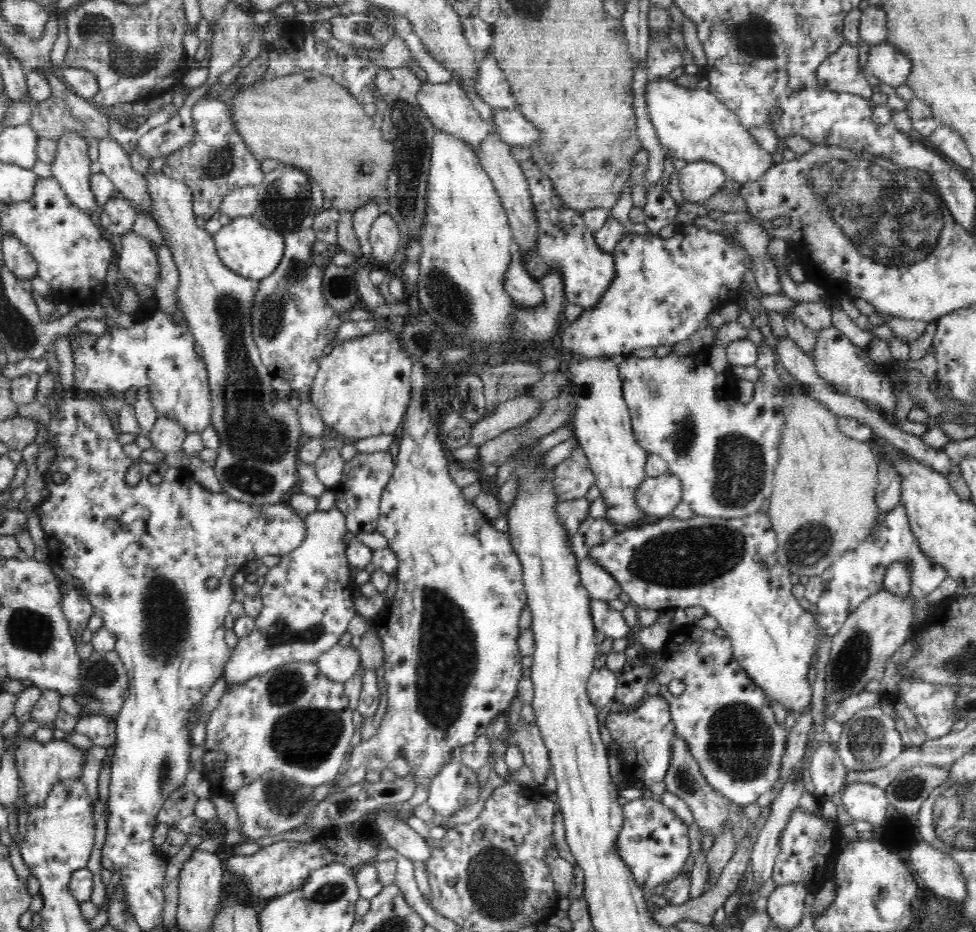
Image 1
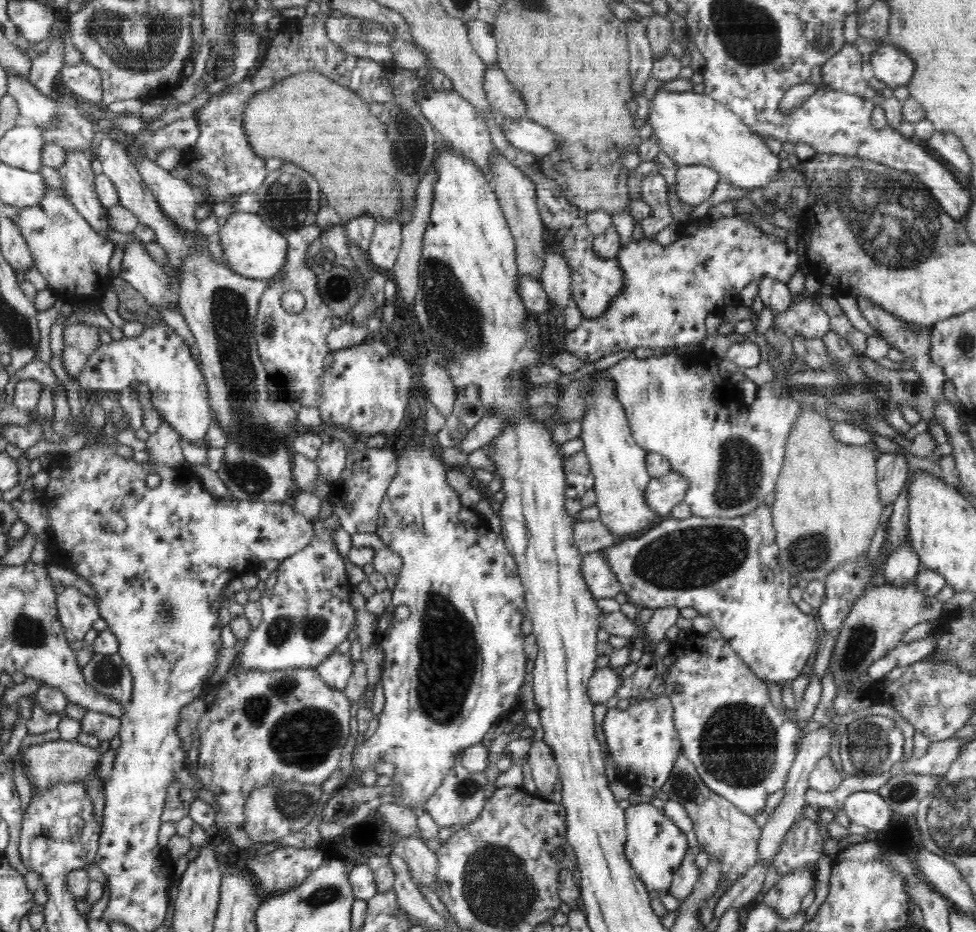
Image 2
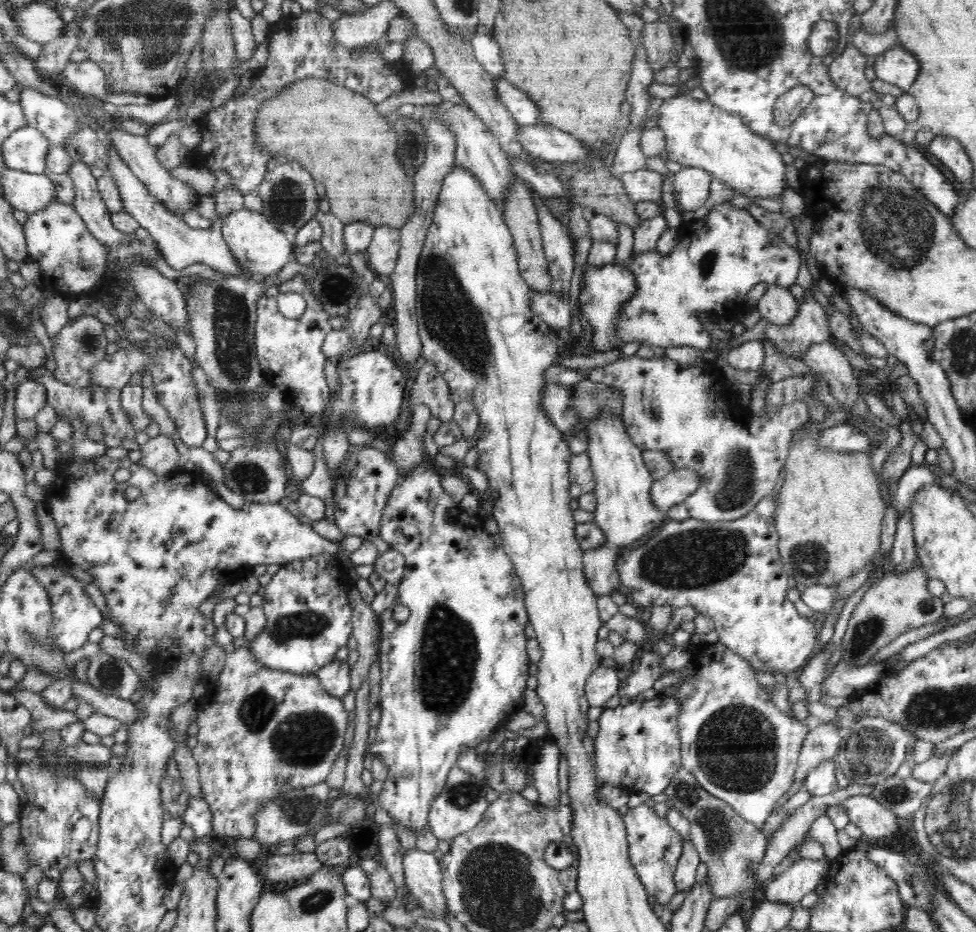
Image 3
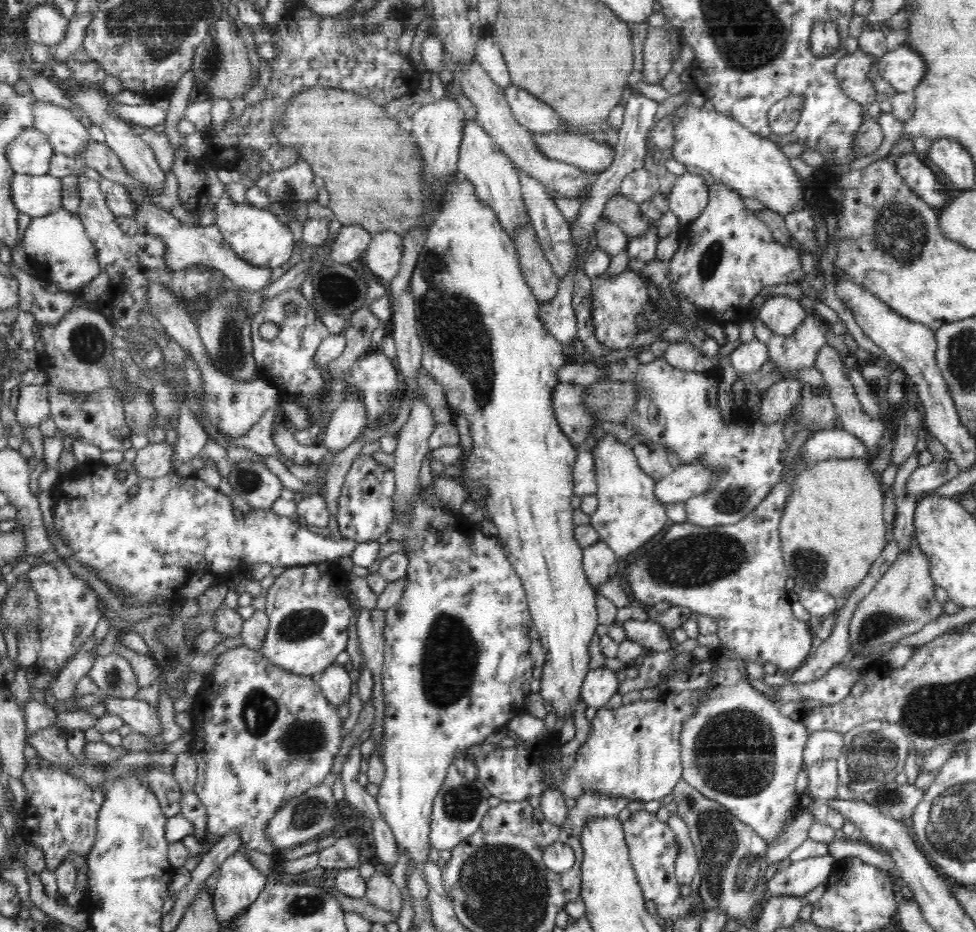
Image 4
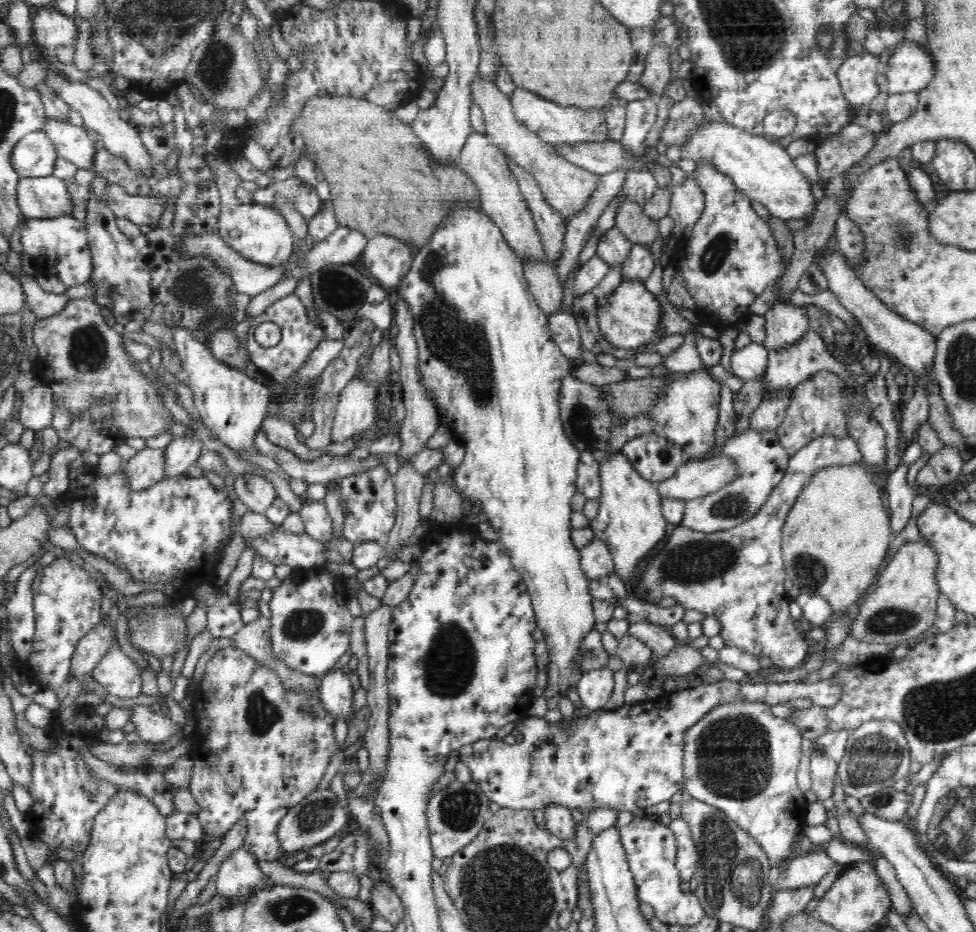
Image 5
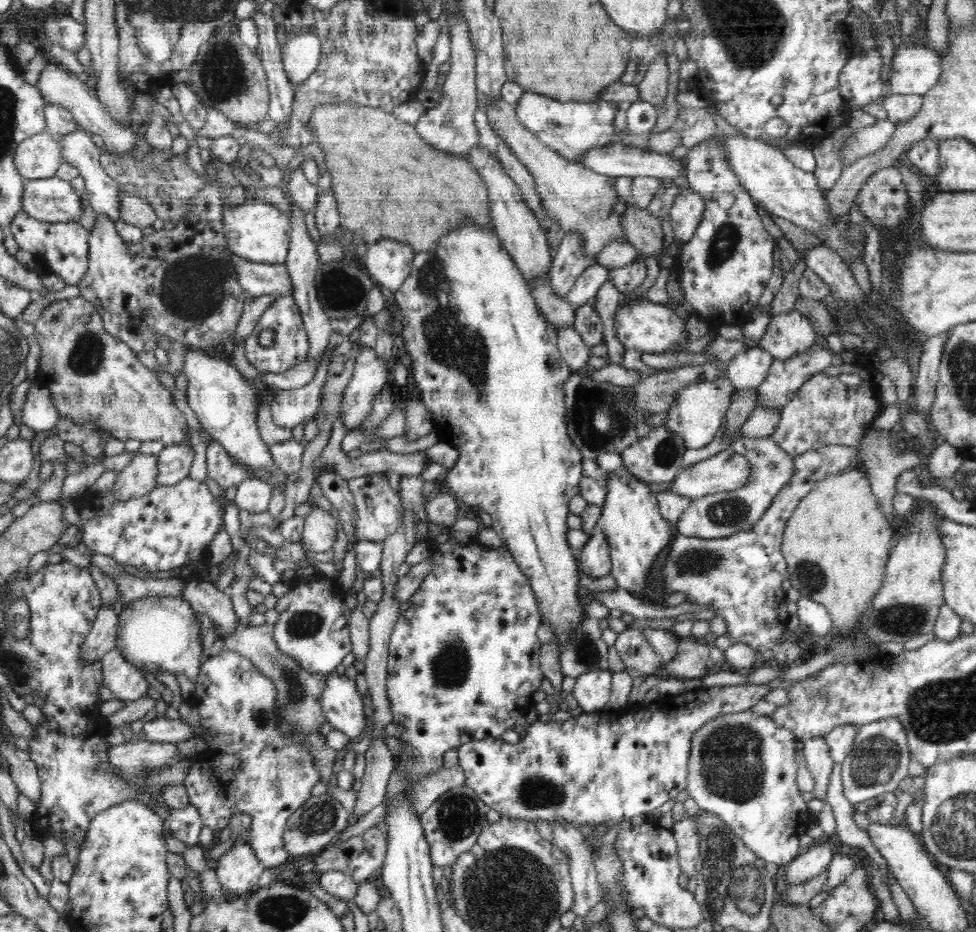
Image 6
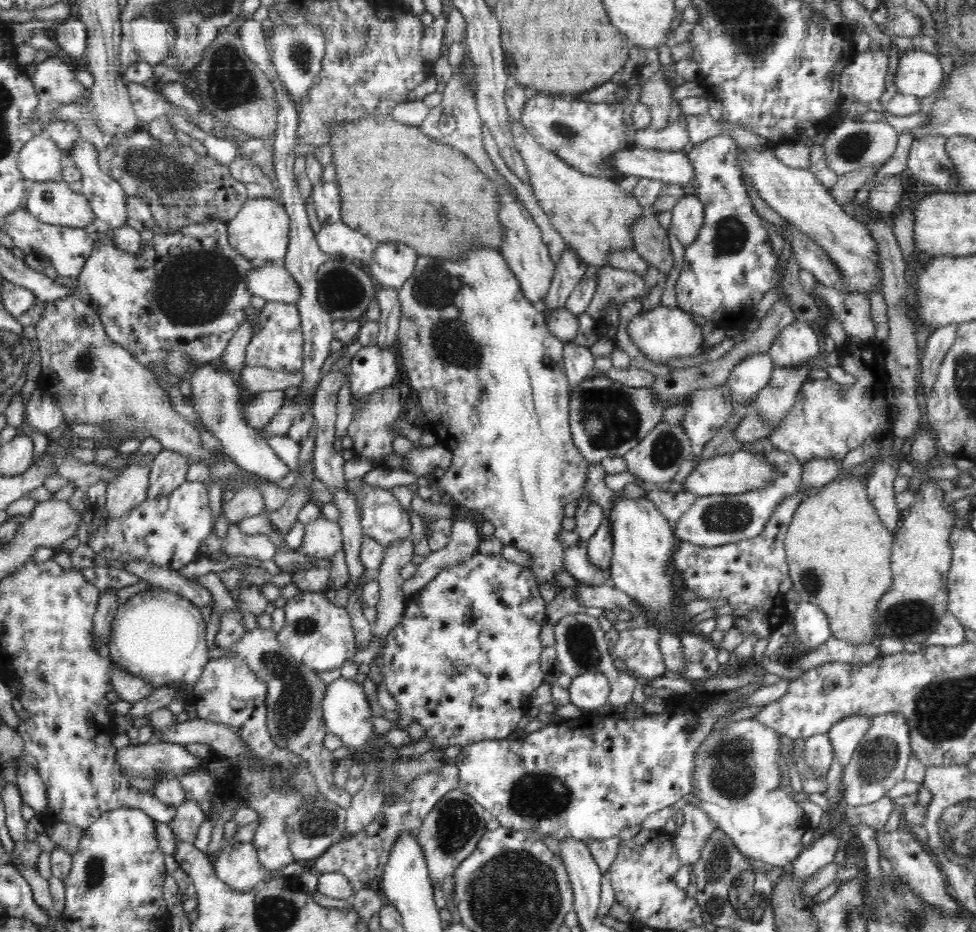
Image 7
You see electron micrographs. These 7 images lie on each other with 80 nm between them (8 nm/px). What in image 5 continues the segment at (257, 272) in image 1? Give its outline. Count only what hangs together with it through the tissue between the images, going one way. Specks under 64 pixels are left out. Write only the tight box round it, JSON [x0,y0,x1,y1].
[204,152,294,266]

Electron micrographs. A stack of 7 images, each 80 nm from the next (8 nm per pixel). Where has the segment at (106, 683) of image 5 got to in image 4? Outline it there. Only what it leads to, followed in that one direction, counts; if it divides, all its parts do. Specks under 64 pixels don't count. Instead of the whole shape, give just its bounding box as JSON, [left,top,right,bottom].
[89,653,138,699]

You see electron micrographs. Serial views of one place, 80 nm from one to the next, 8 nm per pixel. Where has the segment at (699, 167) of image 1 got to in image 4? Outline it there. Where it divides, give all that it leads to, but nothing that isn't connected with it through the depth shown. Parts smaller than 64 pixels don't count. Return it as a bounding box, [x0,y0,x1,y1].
[669,172,709,227]

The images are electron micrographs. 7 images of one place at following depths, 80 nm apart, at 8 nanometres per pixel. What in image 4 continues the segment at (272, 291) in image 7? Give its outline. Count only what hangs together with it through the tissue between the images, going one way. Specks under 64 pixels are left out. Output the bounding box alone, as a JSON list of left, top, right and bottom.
[128,190,272,292]

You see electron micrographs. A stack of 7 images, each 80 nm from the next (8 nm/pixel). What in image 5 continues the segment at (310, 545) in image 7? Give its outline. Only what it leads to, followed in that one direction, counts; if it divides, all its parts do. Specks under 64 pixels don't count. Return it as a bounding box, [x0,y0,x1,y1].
[299,498,333,545]

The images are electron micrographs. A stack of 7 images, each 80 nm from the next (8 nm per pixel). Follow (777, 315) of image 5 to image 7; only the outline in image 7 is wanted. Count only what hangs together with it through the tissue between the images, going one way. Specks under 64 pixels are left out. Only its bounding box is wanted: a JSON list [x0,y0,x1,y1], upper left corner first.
[768,320,818,368]

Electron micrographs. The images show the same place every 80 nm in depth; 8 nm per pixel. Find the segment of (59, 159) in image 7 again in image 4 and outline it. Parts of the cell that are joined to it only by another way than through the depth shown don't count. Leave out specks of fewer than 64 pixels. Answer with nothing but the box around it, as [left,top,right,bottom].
[6,128,55,176]

